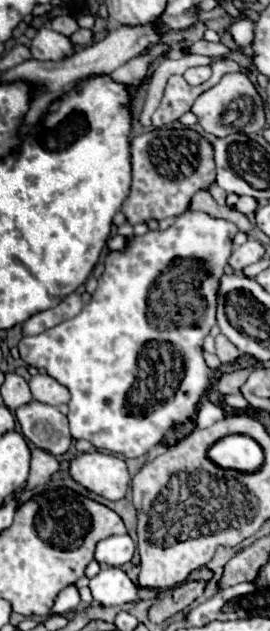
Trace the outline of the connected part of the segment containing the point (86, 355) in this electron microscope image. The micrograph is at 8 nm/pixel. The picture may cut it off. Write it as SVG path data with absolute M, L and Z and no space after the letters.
M188 212L188 214L178 216L178 220L164 232L154 230L154 232L146 232L144 236L134 236L134 238L130 238L130 248L126 252L108 252L108 256L104 260L106 270L98 278L98 288L78 316L64 320L62 324L58 324L56 328L50 328L48 332L42 332L38 336L24 336L20 340L20 344L18 344L20 358L34 368L44 368L54 380L58 380L60 384L64 384L70 390L72 398L68 402L68 408L70 408L68 420L70 420L70 432L72 432L74 440L84 438L98 450L110 450L114 454L122 454L124 458L138 458L138 456L144 456L152 446L160 444L164 440L166 432L174 424L188 420L196 412L198 400L204 394L204 390L208 388L208 378L212 374L212 370L204 364L204 358L202 358L202 340L204 340L204 336L208 336L210 328L216 324L216 288L218 288L220 276L224 274L228 256L232 252L232 240L234 240L236 232L238 232L236 224L232 224L228 220L216 220L204 212Z

